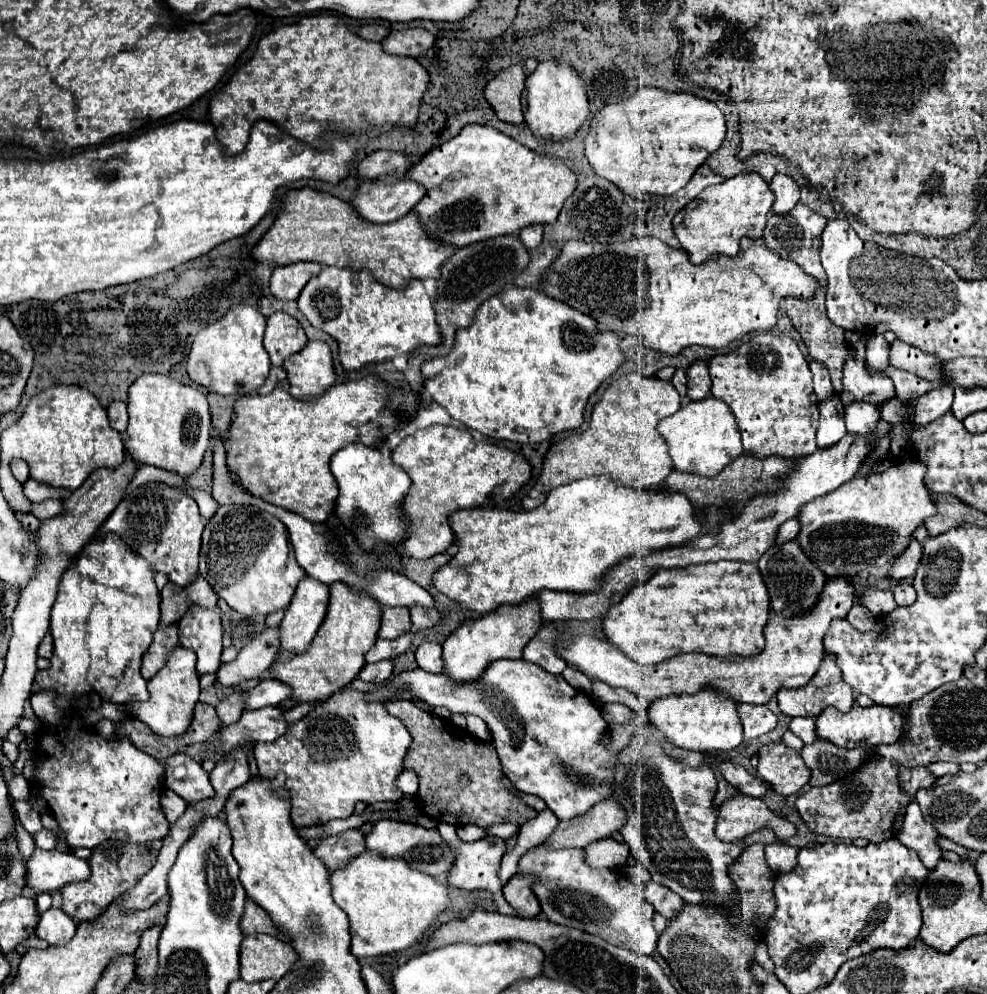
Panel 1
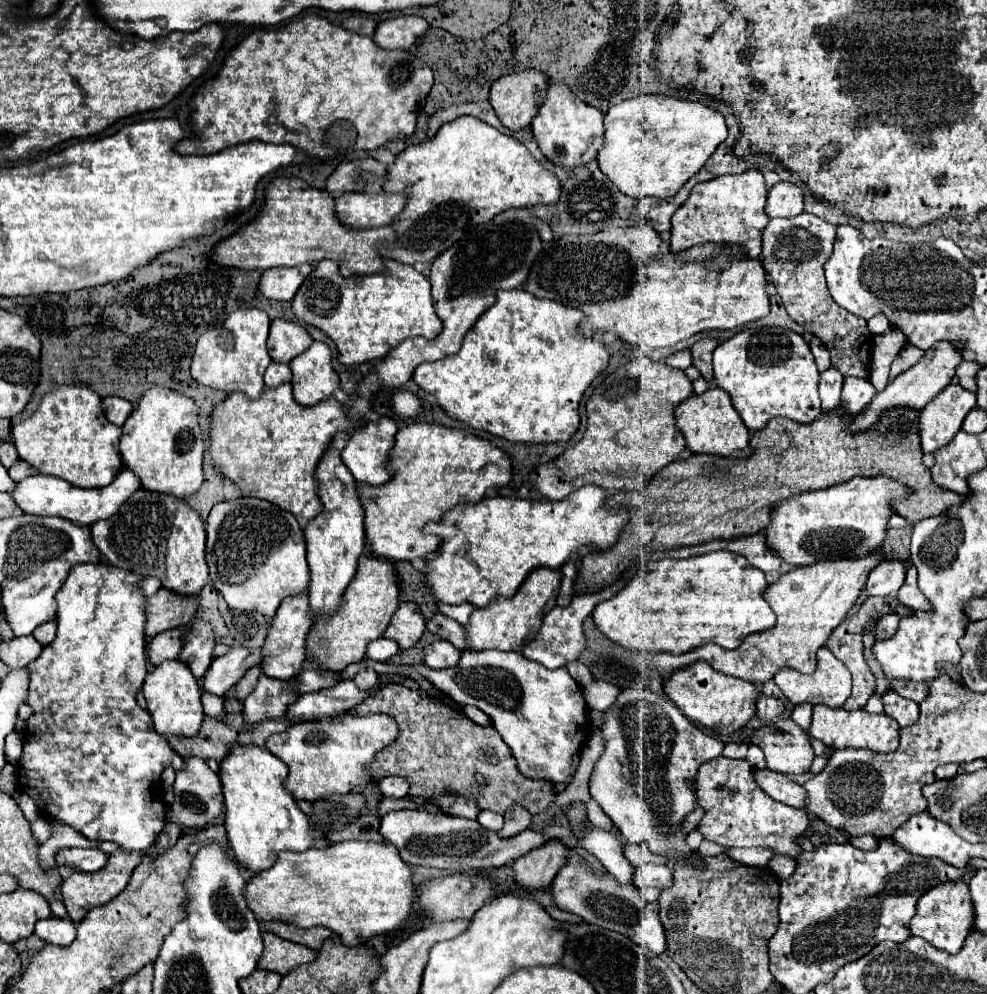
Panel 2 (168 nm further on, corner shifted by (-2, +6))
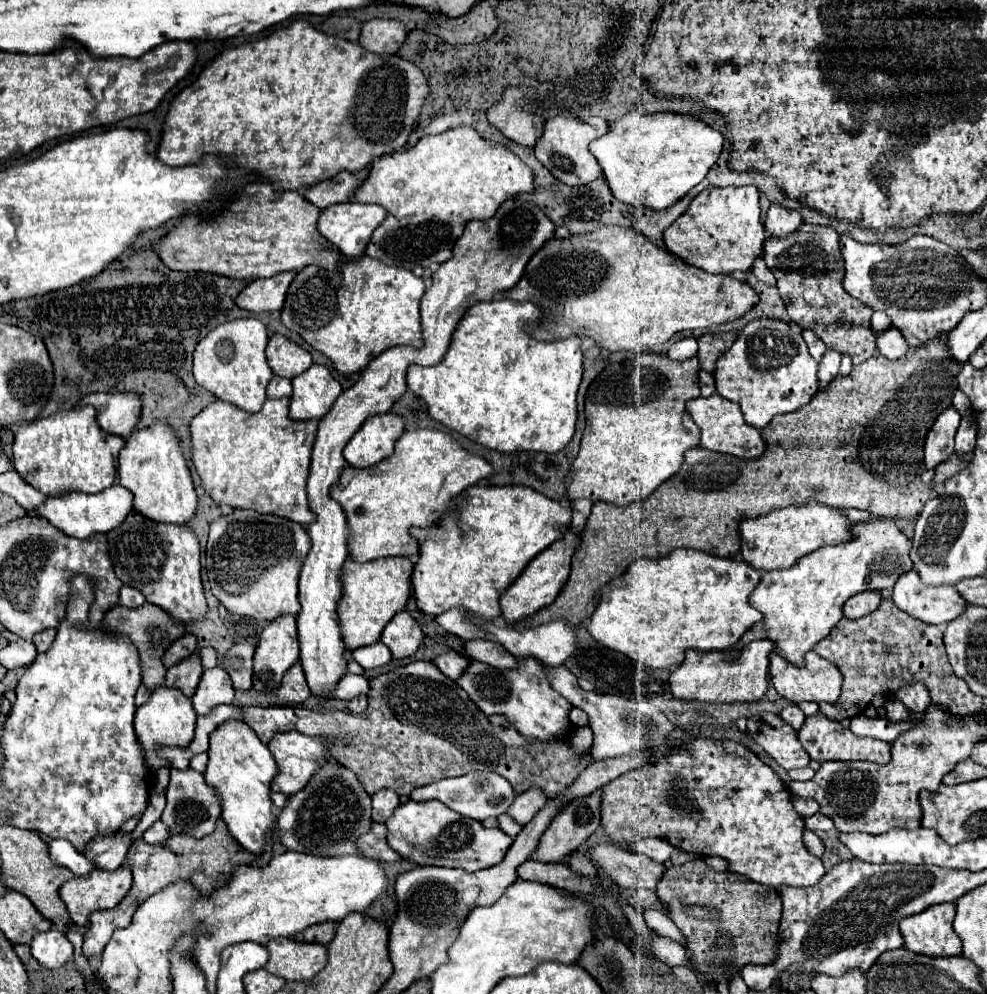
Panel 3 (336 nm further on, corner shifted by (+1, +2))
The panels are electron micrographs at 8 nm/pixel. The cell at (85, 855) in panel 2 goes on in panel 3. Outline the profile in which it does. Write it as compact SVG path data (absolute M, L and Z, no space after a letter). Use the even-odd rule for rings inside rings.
M114 834L108 838L95 838L88 844L84 855L96 864L96 868L112 872L122 866L130 844L132 844L130 834L126 834L126 836Z

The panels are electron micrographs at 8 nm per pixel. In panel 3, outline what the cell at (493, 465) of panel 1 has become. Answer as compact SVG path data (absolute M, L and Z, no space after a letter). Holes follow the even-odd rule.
M442 430L404 432L392 456L370 468L346 466L330 496L340 502L350 524L350 552L356 562L384 556L414 556L418 542L410 536L412 526L428 528L452 514L454 498L476 482L494 474L492 464L462 448L456 438Z

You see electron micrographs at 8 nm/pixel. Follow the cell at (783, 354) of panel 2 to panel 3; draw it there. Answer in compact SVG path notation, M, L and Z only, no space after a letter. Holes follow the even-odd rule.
M760 318L748 322L732 348L718 358L714 380L716 392L742 408L744 422L762 430L776 414L796 412L814 398L818 392L816 370L818 362L808 354L808 346L798 330L776 318Z

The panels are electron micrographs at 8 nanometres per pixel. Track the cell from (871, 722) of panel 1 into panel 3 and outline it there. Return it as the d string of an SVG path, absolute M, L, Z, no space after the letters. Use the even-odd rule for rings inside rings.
M822 714L808 716L804 726L798 730L798 738L812 760L870 760L876 764L886 764L890 760L890 742L878 738L860 738L850 728L838 728L836 720L828 720Z

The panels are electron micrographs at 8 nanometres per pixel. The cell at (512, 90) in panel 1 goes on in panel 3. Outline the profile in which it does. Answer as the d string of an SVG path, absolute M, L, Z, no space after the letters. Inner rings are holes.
M506 86L502 100L488 108L488 120L494 124L508 140L522 146L534 146L542 134L542 116L530 114L518 106L518 96L526 90L522 86Z

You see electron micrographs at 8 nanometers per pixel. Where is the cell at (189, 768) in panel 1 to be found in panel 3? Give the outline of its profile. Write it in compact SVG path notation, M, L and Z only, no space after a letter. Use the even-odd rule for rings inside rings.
M192 768L188 770L170 770L170 784L166 788L166 808L162 812L162 822L172 834L190 834L194 838L204 838L216 826L216 820L222 814L220 800L212 786L206 784L204 776Z

